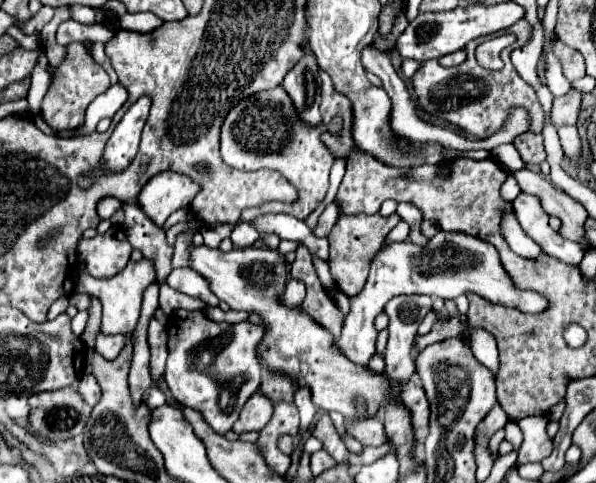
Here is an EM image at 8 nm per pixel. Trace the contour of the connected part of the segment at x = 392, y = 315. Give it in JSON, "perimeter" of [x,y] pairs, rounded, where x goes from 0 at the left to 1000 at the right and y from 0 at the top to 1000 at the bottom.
{"perimeter":[[[668,611],[664,619],[654,619],[644,636],[644,648],[651,652],[651,714],[644,727],[648,743],[648,776],[658,789],[685,789],[695,776],[695,747],[691,747],[691,710],[701,694],[701,669],[711,660],[711,652],[725,640],[725,619],[718,611]]]}

